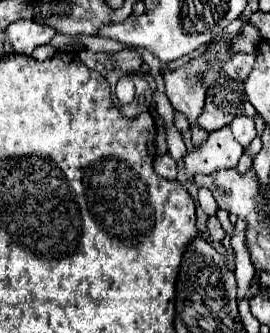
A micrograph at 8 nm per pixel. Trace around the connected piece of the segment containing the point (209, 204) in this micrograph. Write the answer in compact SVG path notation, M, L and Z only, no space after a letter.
M199 189L197 194L197 200L200 207L208 216L212 216L218 212L218 205L213 197L212 192L209 189Z

